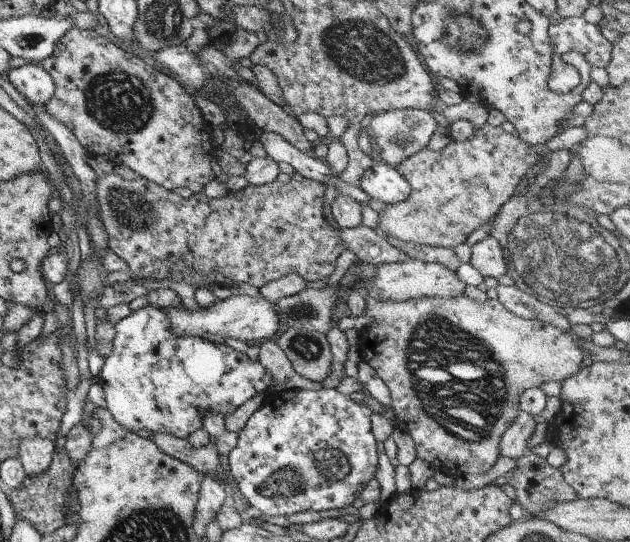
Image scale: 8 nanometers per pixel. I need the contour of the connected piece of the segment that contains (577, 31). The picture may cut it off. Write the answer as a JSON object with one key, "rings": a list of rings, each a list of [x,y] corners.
{"rings":[[[566,17],[549,24],[548,44],[552,46],[552,58],[570,50],[580,52],[589,66],[605,68],[612,46],[599,32],[597,25],[590,24],[582,17]]]}

